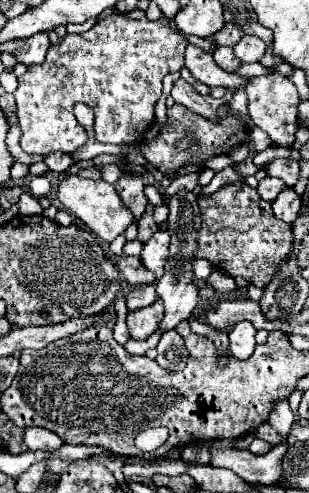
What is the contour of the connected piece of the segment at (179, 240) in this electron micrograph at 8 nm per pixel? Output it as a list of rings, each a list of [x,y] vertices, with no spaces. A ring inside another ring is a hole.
[[[179,191],[169,197],[167,201],[169,207],[169,219],[167,219],[167,231],[171,235],[169,243],[169,259],[165,265],[163,277],[157,281],[157,293],[165,303],[165,317],[161,321],[161,329],[169,331],[175,329],[175,325],[183,319],[189,319],[199,303],[199,287],[195,285],[193,277],[193,263],[195,263],[195,253],[199,249],[199,227],[201,227],[201,211],[197,205],[197,195],[193,191]]]

